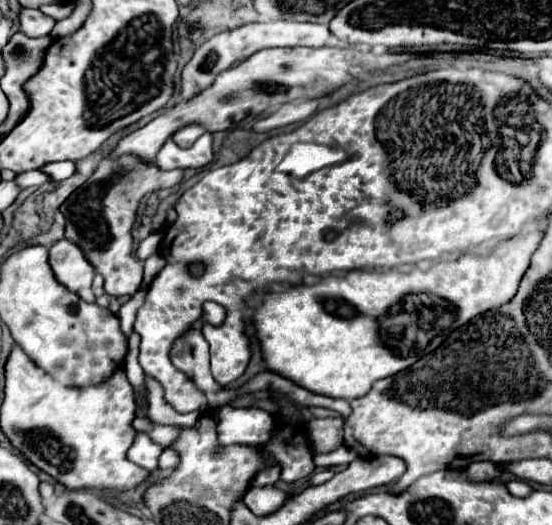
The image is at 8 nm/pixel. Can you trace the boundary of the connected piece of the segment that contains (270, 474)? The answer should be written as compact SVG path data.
M269 465L261 475L257 475L255 485L273 485L279 479L279 467L277 465Z

